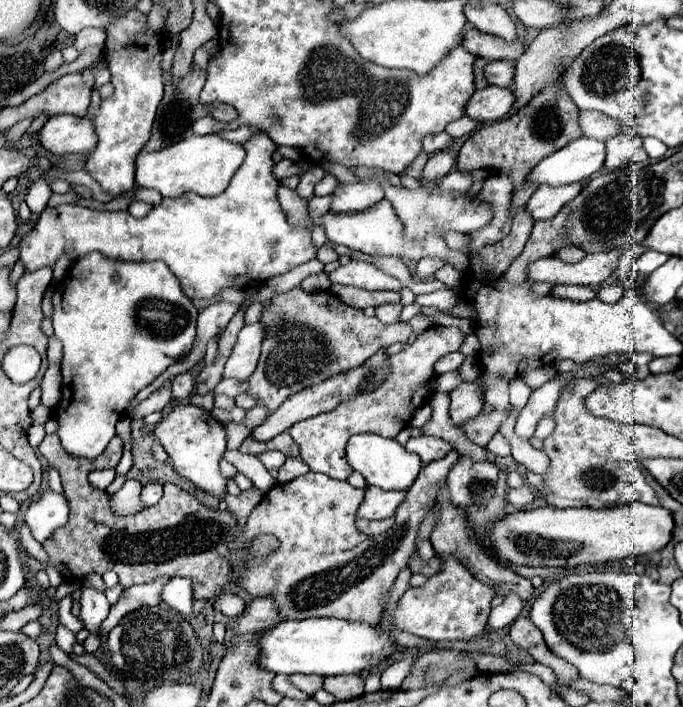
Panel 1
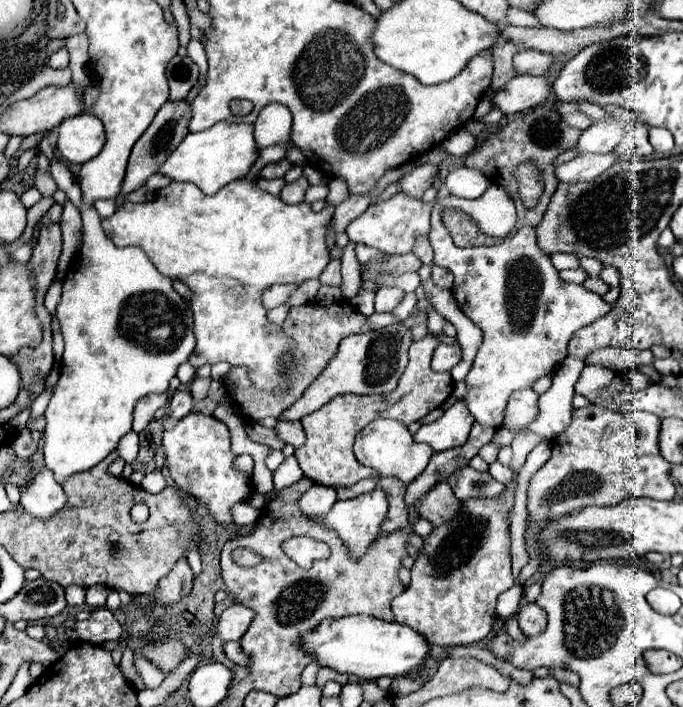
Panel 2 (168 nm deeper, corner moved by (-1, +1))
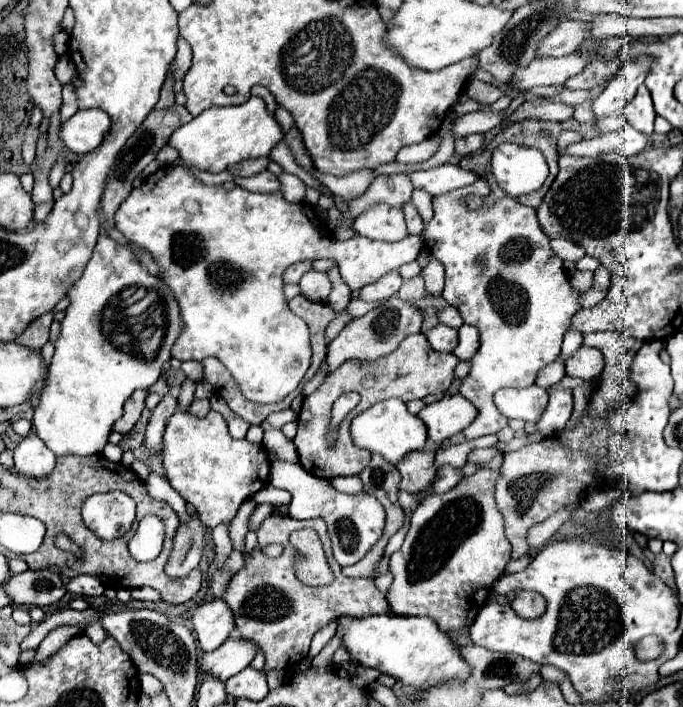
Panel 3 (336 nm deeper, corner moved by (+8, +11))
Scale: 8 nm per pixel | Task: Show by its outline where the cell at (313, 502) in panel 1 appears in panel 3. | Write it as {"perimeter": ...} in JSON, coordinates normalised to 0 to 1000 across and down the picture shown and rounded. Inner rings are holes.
{"perimeter":[[[397,726],[376,748],[376,774],[370,779],[359,782],[356,788],[359,788],[359,799],[353,802],[350,810],[344,810],[335,819],[324,844],[338,859],[341,870],[344,870],[344,884],[347,884],[347,893],[353,895],[353,901],[376,909],[376,915],[388,924],[385,952],[394,952],[403,946],[420,946],[420,943],[438,938],[452,921],[455,901],[464,895],[464,890],[473,890],[473,884],[479,884],[479,878],[496,876],[499,870],[531,873],[531,870],[570,867],[570,853],[567,853],[564,842],[552,833],[546,819],[517,819],[517,816],[505,816],[499,810],[499,799],[490,793],[488,779],[485,779],[485,765],[479,757],[476,737],[467,737],[467,734],[435,737],[423,728]],[[444,745],[461,748],[470,760],[479,793],[490,813],[490,822],[479,830],[449,830],[432,813],[435,779],[420,762],[423,762],[426,751],[444,748]],[[394,768],[411,768],[417,774],[414,785],[406,791],[388,788],[382,782],[382,774],[388,774]]]}

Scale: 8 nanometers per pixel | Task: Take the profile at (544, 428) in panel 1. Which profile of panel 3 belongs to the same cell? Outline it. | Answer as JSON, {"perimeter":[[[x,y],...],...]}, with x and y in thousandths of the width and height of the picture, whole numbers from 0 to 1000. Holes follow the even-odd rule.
{"perimeter":[[[701,663],[695,672],[681,675],[672,686],[646,700],[628,700],[602,728],[602,748],[596,751],[590,774],[572,785],[570,802],[575,825],[567,836],[572,867],[631,873],[646,893],[660,895],[687,887],[701,861],[713,853],[719,827],[736,813],[748,791],[748,771],[736,754],[736,728],[725,714],[725,680],[731,666]]]}

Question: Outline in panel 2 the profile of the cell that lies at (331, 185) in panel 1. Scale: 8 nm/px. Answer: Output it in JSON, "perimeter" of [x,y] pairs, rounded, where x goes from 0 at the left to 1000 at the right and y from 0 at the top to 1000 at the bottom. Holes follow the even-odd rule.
{"perimeter":[[[463,262],[463,264],[451,264],[448,276],[445,276],[445,287],[460,287],[460,284],[469,284],[469,281],[477,281],[480,276],[480,264],[477,262]]]}

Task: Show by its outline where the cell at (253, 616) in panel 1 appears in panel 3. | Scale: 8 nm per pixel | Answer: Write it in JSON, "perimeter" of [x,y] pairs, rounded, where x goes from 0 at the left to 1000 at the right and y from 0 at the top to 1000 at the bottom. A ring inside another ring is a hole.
{"perimeter":[[[327,847],[291,856],[280,873],[280,881],[297,921],[315,921],[344,890],[341,867]]]}

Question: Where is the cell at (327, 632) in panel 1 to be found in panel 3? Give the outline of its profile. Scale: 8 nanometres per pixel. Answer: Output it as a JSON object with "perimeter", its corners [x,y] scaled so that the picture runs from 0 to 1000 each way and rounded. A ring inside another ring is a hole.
{"perimeter":[[[575,867],[496,873],[493,901],[514,932],[534,943],[555,946],[608,975],[625,975],[643,963],[681,960],[687,955],[687,941],[675,932],[669,912],[625,873],[587,873]]]}

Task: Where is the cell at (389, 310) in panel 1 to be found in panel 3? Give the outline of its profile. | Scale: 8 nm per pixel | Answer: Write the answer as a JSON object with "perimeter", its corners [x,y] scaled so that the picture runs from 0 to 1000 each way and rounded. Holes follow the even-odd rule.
{"perimeter":[[[572,383],[567,389],[555,392],[549,400],[534,403],[529,409],[529,423],[531,426],[564,426],[564,423],[575,420],[584,412],[587,400],[590,400],[587,389],[581,383]]]}

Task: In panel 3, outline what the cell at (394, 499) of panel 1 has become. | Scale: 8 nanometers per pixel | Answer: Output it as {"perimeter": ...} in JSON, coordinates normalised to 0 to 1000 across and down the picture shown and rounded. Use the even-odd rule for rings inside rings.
{"perimeter":[[[400,652],[394,663],[394,686],[406,692],[417,692],[426,697],[423,711],[423,728],[429,734],[461,734],[470,731],[479,740],[482,760],[488,768],[488,785],[496,799],[520,799],[526,791],[534,788],[534,782],[552,768],[552,762],[561,754],[564,743],[564,723],[561,714],[537,694],[508,700],[493,692],[488,692],[476,678],[458,675],[449,669],[438,655],[414,655]]]}

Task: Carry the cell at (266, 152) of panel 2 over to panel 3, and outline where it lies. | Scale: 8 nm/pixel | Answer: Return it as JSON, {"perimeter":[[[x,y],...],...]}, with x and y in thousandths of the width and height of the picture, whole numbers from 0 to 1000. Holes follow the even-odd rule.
{"perimeter":[[[408,149],[403,157],[403,167],[411,178],[416,190],[419,190],[426,182],[430,174],[428,163],[417,153]]]}

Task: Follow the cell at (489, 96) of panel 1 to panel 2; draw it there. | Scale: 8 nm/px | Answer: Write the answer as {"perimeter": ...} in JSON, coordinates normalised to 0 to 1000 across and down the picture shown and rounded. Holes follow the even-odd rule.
{"perimeter":[[[758,106],[744,117],[744,123],[726,129],[723,151],[729,151],[741,163],[761,160],[794,149],[805,137],[805,132],[808,117],[802,109]]]}

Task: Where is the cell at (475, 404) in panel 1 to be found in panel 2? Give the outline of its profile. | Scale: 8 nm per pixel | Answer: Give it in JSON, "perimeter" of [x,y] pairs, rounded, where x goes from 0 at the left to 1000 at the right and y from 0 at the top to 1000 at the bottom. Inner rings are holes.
{"perimeter":[[[671,567],[668,573],[653,579],[653,584],[644,593],[618,601],[606,615],[606,621],[612,627],[627,627],[635,638],[662,635],[682,627],[691,598],[694,598],[694,590],[685,581],[682,570]]]}

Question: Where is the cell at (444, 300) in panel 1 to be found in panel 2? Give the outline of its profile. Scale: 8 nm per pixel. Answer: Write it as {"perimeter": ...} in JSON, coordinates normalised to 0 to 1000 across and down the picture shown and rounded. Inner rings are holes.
{"perimeter":[[[592,386],[592,389],[586,389],[586,392],[571,392],[571,389],[565,389],[565,392],[556,397],[556,403],[577,403],[577,406],[592,409],[594,414],[603,414],[603,412],[609,412],[609,406],[615,403],[615,392],[612,392],[612,386]]]}

